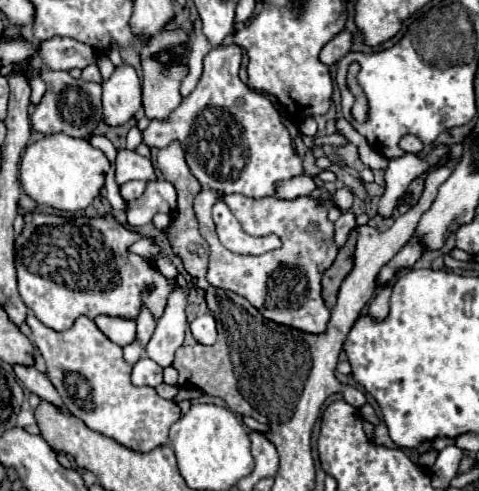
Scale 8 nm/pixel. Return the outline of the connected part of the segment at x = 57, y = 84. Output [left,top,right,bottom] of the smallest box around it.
[31,70,103,138]

